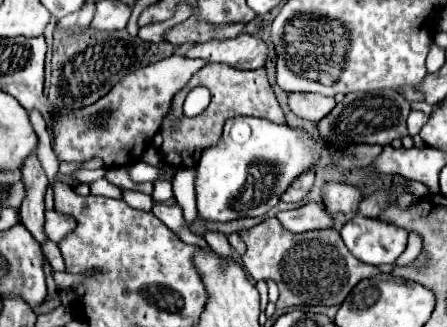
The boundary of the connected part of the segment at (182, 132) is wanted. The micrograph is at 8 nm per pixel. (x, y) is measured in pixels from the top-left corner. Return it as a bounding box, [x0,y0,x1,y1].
[162,64,284,168]

